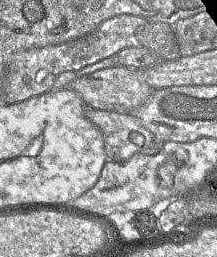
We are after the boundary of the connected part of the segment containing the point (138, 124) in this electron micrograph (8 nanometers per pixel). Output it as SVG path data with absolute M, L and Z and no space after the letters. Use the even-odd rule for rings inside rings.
M86 107L86 118L92 122L103 135L106 161L124 162L137 153L154 155L160 152L163 147L164 142L150 132L135 115L88 109Z

